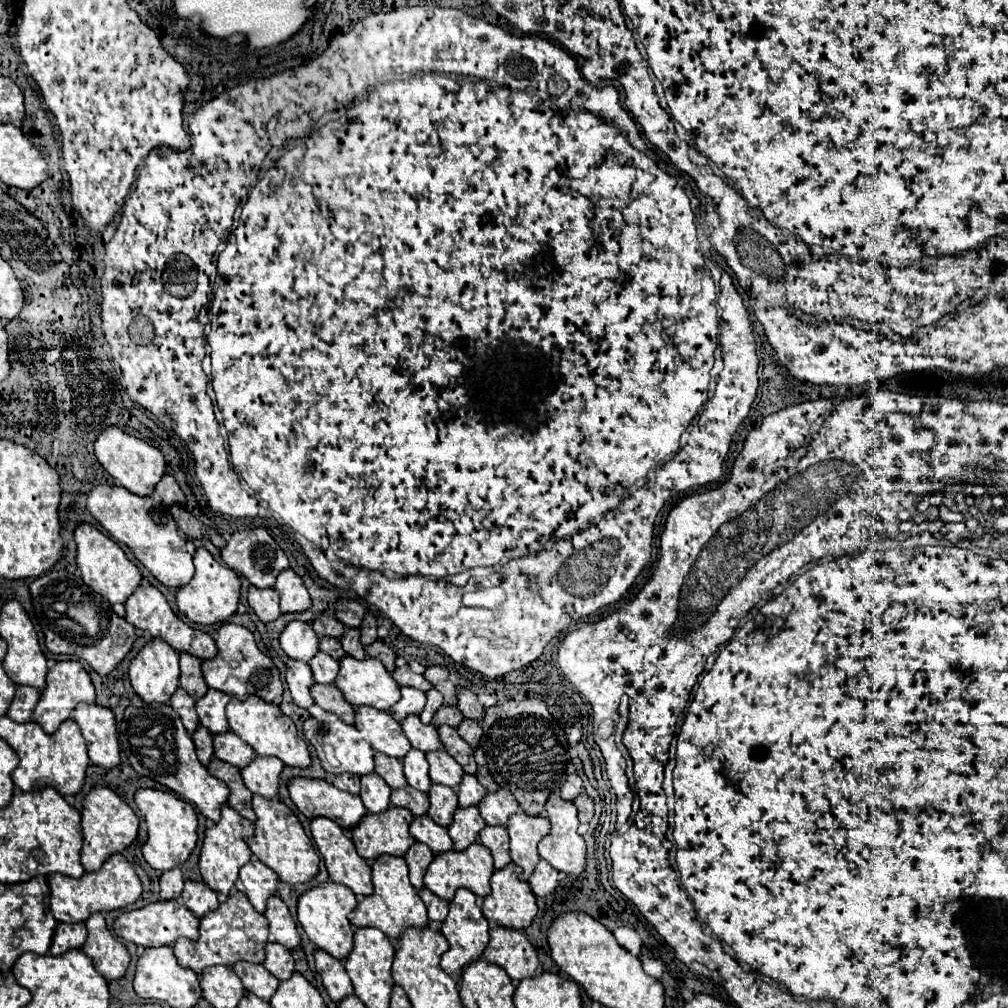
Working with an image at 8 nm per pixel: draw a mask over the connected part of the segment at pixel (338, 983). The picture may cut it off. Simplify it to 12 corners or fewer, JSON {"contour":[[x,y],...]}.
{"contour":[[316,951],[316,969],[334,1003],[354,993],[342,961]]}

